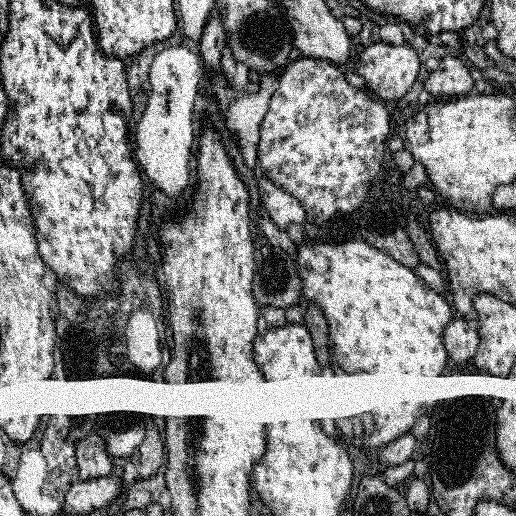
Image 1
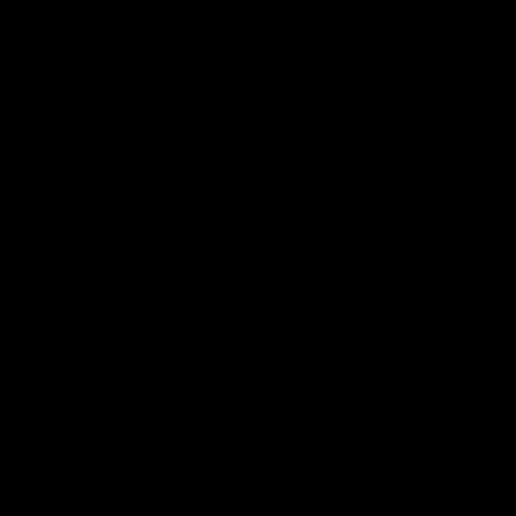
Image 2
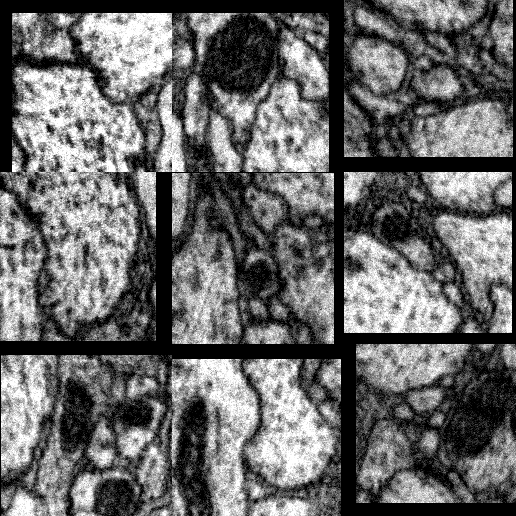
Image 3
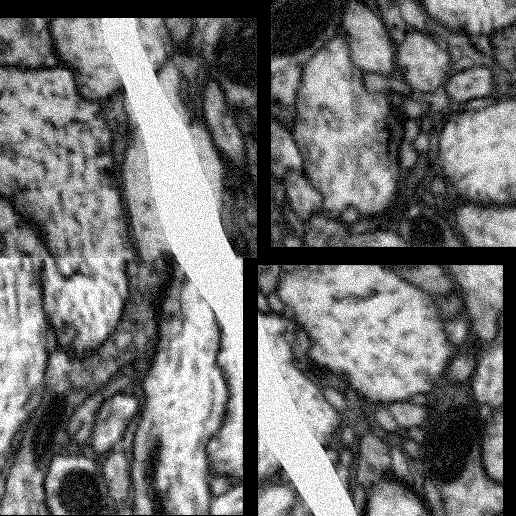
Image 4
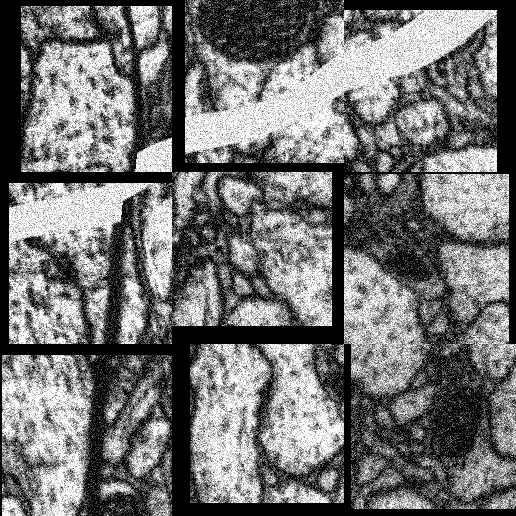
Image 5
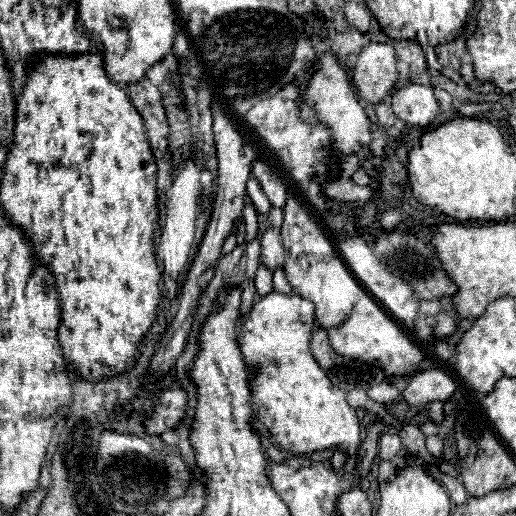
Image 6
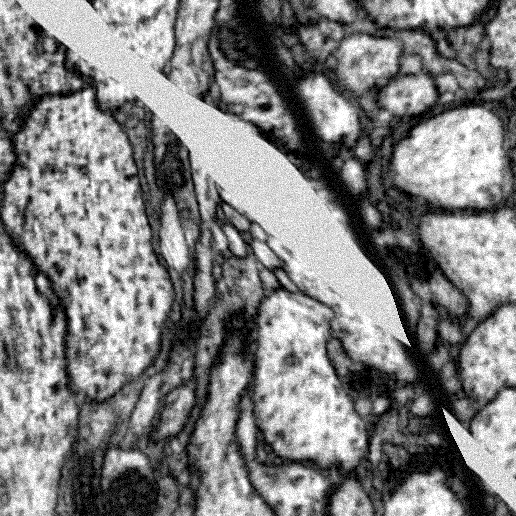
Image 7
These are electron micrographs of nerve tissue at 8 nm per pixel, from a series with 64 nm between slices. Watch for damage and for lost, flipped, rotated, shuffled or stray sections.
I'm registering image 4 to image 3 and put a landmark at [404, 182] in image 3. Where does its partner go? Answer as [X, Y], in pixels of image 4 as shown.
[430, 176]

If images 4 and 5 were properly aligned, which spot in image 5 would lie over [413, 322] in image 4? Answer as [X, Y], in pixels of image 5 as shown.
[400, 321]

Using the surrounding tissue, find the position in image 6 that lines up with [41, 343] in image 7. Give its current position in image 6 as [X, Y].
[37, 333]

